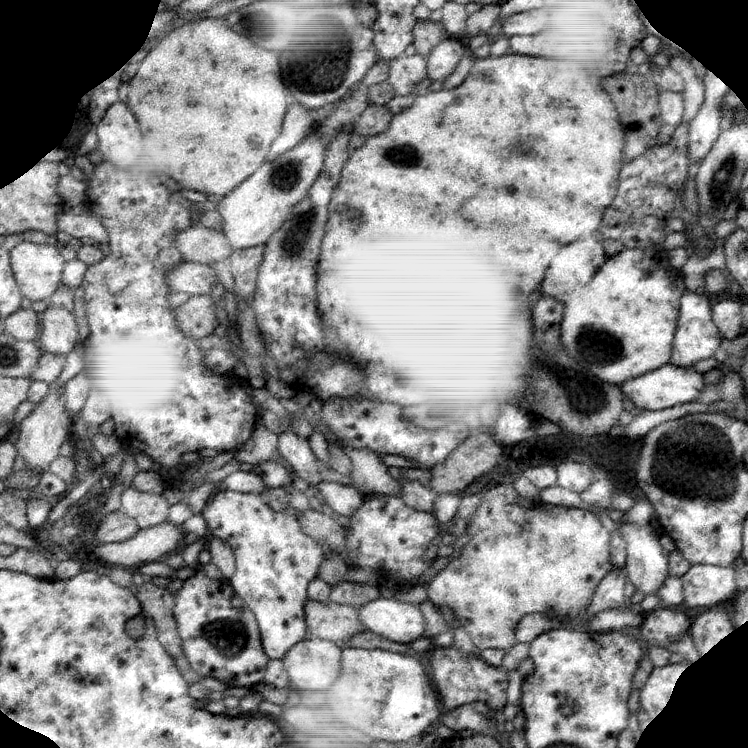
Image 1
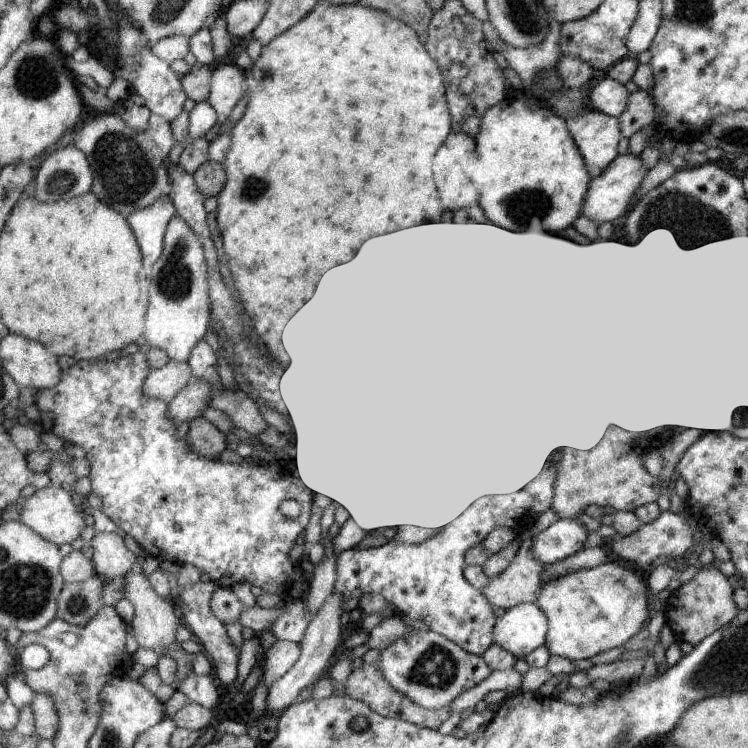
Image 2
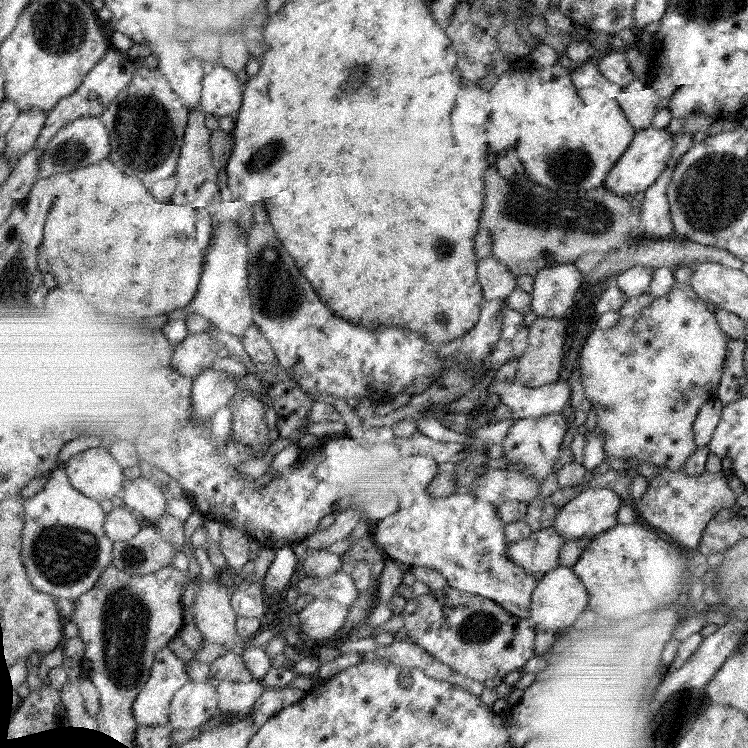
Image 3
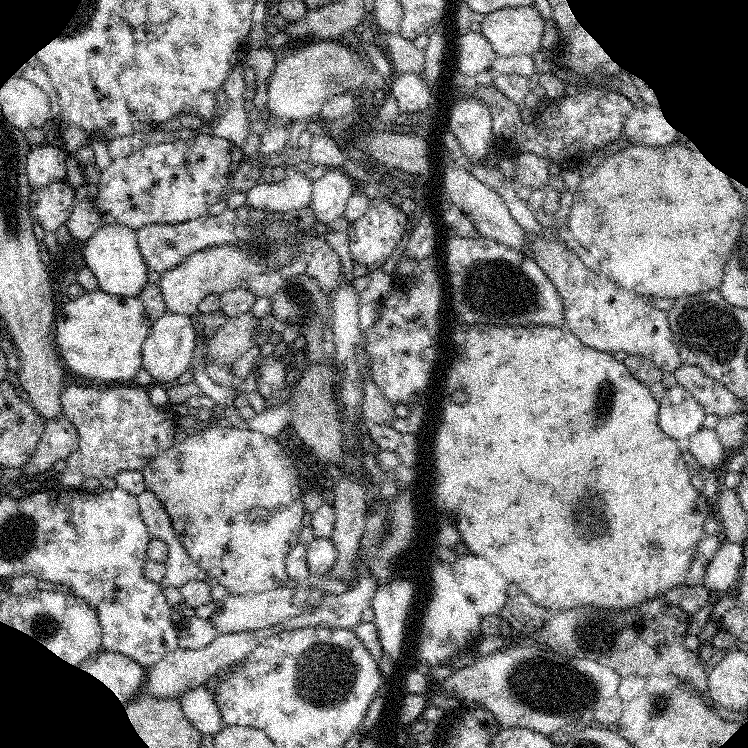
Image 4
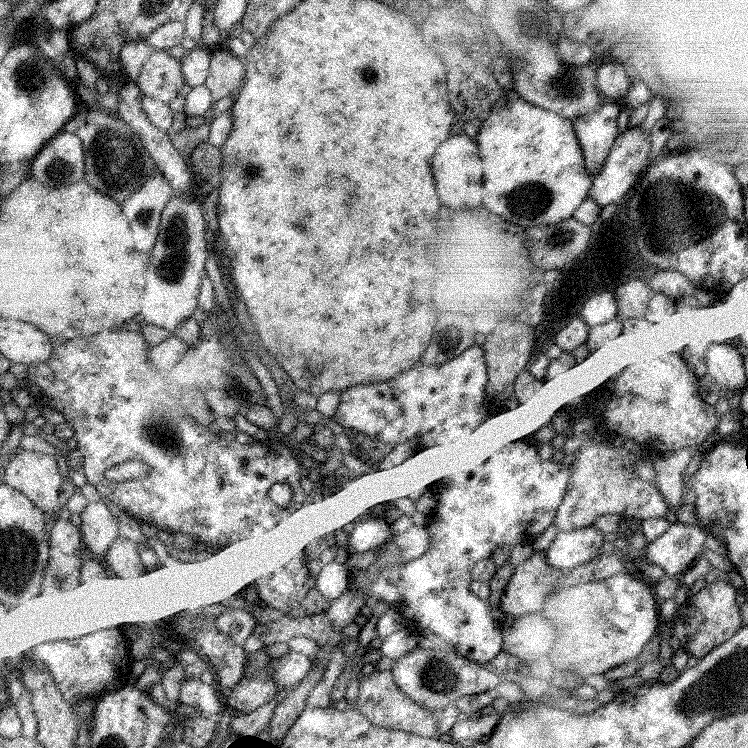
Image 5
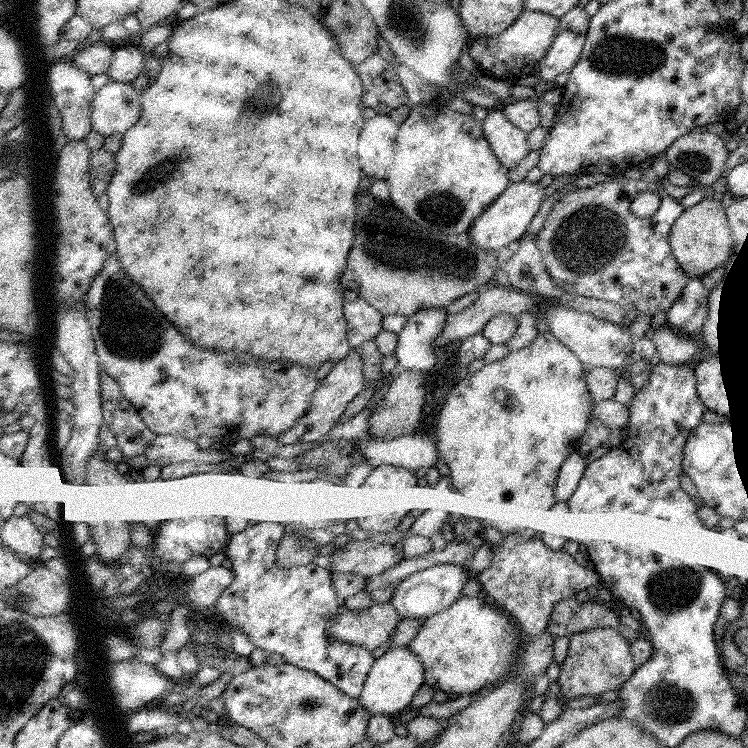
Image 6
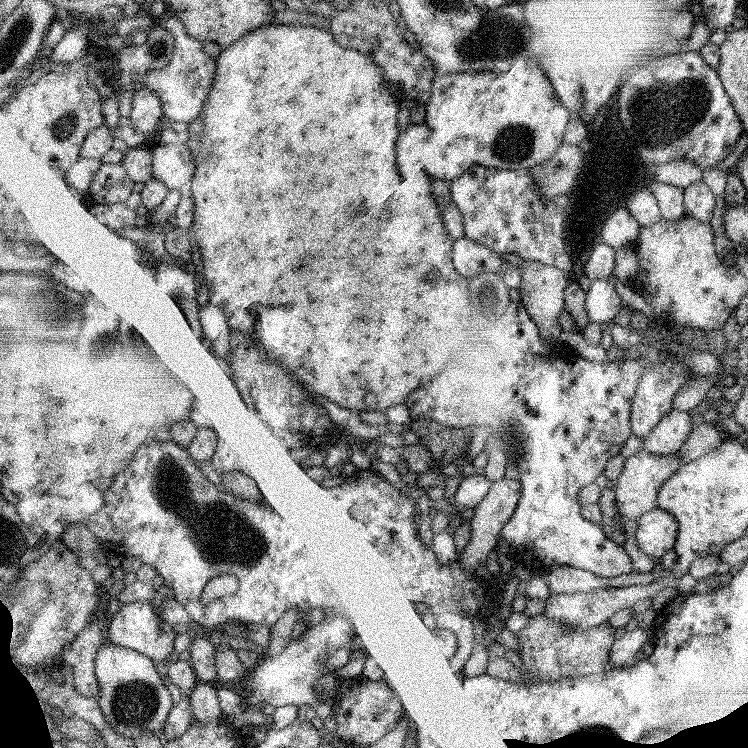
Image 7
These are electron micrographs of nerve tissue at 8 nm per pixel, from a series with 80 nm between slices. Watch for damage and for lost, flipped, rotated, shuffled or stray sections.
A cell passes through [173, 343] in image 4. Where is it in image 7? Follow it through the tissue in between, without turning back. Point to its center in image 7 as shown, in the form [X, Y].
[670, 436]

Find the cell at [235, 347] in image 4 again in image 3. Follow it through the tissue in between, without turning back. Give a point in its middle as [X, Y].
[498, 487]

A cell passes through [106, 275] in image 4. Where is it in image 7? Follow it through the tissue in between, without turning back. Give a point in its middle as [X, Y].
[657, 534]

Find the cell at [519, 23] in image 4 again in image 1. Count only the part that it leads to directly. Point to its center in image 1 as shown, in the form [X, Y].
[39, 269]

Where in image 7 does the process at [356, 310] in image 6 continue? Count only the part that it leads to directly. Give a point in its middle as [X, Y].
[472, 258]

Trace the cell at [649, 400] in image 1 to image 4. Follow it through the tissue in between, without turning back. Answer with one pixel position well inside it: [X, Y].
[399, 605]

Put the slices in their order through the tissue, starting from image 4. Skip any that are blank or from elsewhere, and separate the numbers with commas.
4, 6, 3, 1, 2, 5, 7

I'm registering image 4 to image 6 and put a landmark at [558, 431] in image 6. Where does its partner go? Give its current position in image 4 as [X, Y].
[195, 534]

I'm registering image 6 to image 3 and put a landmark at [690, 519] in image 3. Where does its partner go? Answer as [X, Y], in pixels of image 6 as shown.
[540, 598]

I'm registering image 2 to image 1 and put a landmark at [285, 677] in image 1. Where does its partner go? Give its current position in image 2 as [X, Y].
[505, 661]

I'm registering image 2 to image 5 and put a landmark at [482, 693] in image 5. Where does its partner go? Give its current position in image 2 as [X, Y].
[477, 682]

